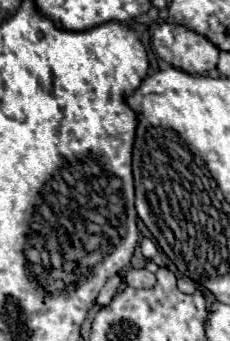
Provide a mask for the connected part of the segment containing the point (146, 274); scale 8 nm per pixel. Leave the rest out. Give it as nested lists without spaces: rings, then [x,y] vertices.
[[[141,268],[141,270],[129,270],[127,274],[125,274],[125,282],[129,284],[129,286],[133,286],[133,288],[153,288],[155,286],[155,274],[151,274],[149,270],[145,270],[145,268]]]

